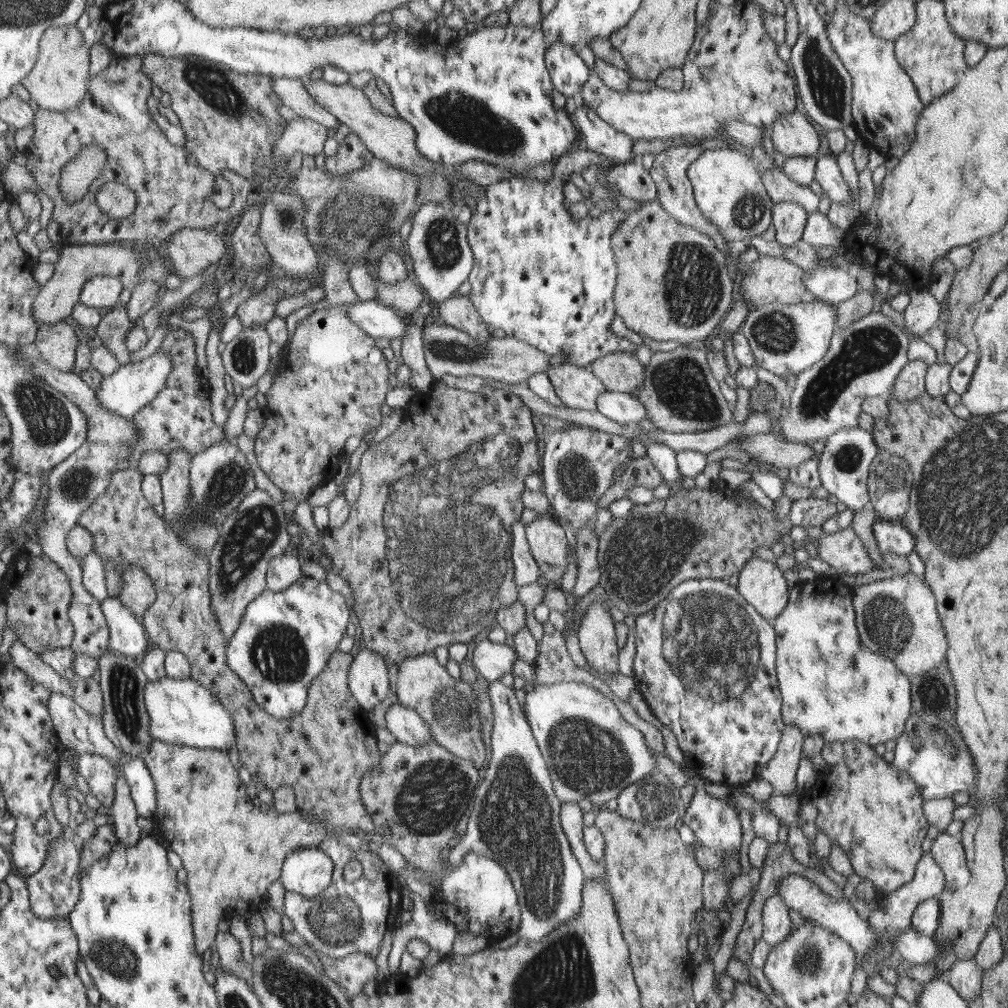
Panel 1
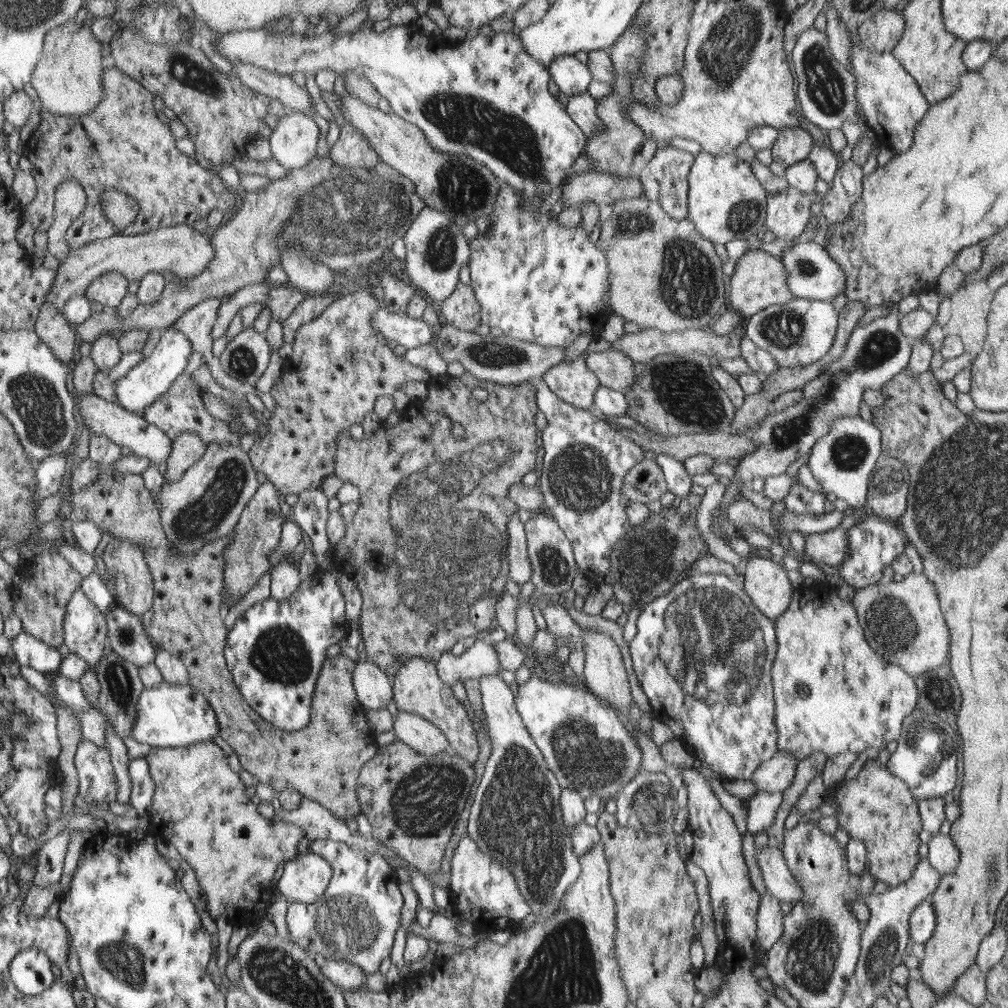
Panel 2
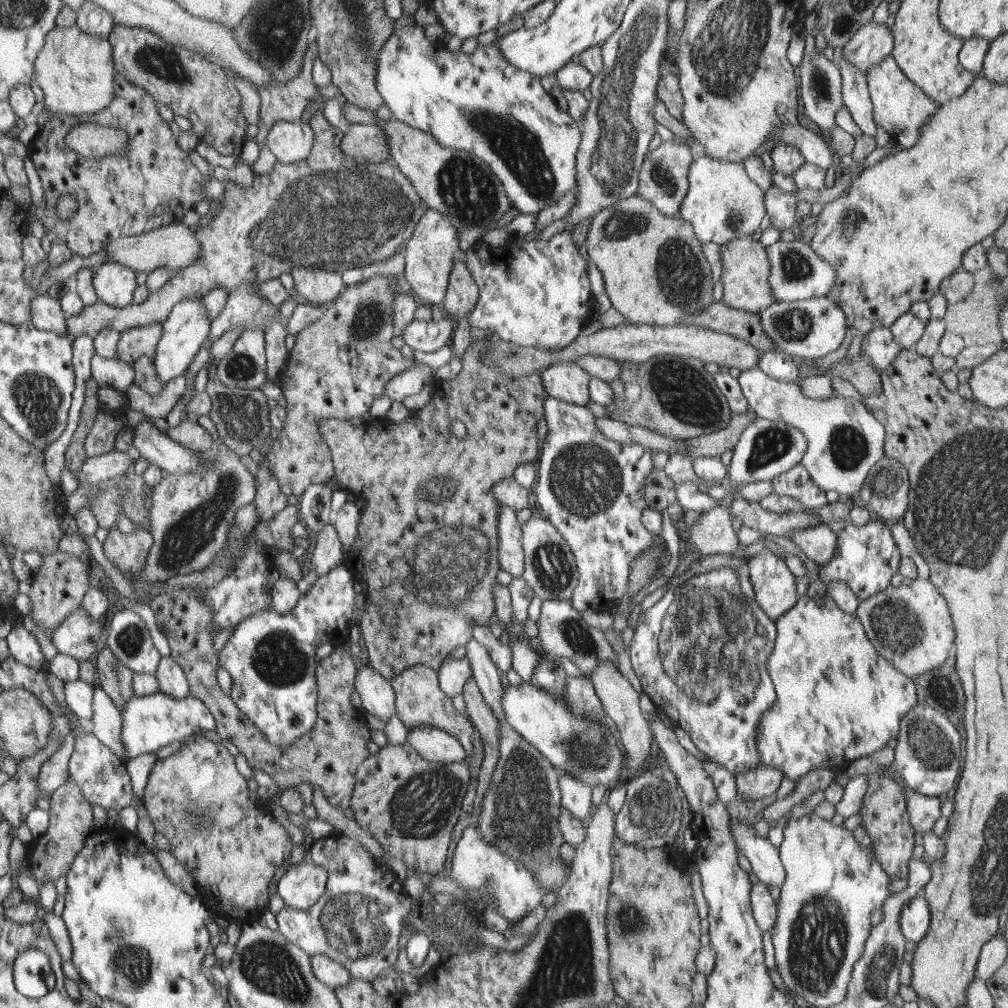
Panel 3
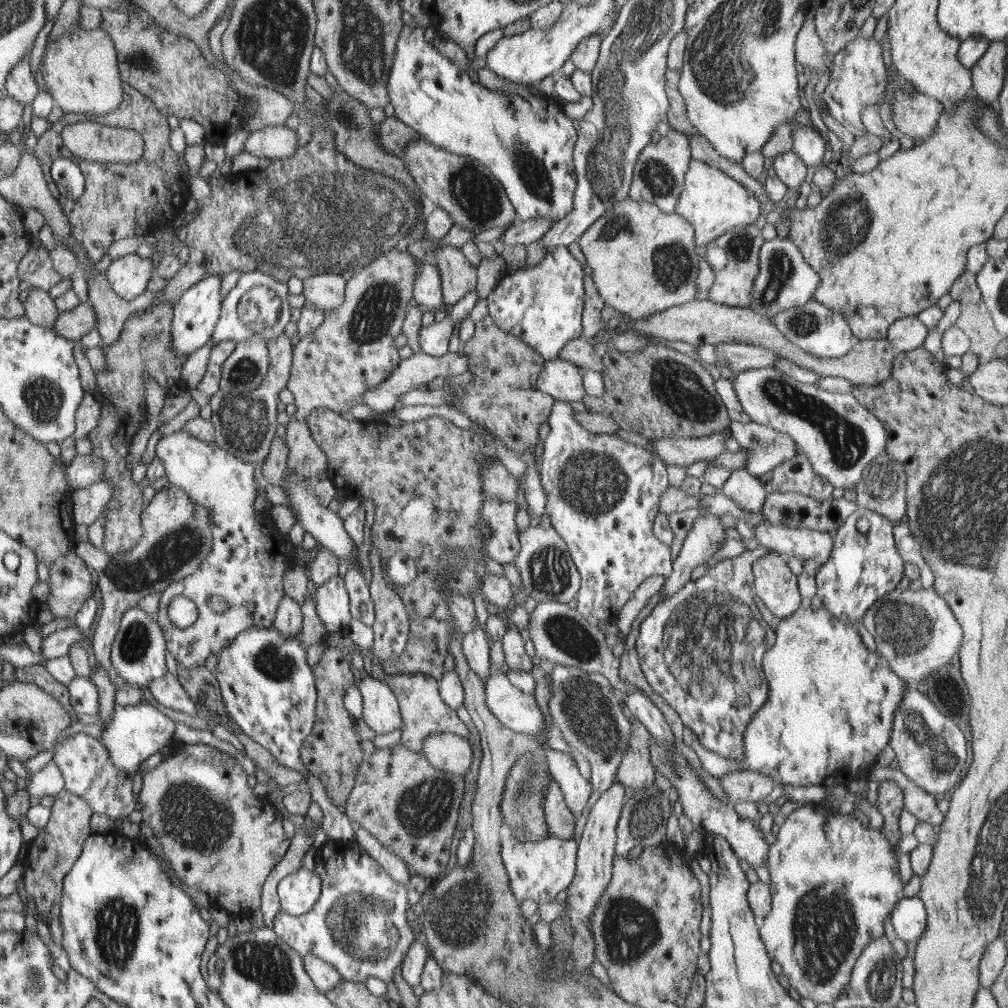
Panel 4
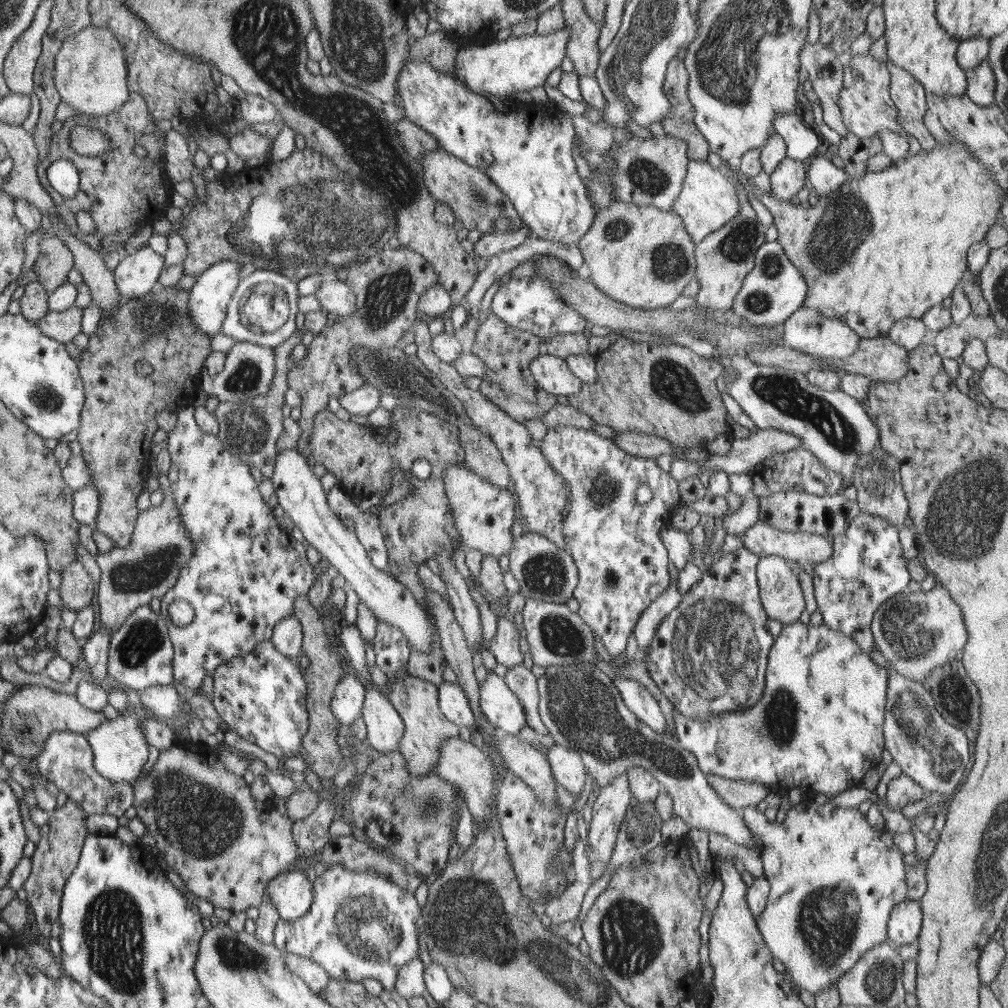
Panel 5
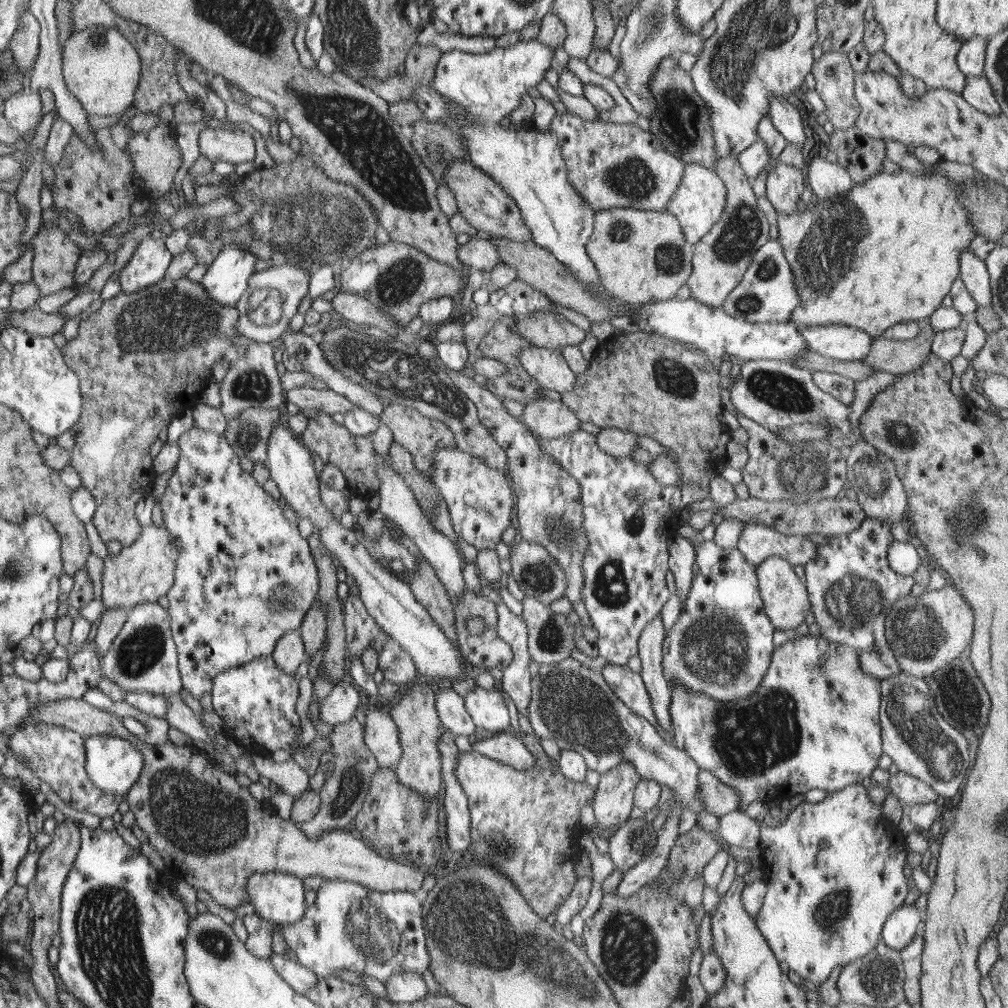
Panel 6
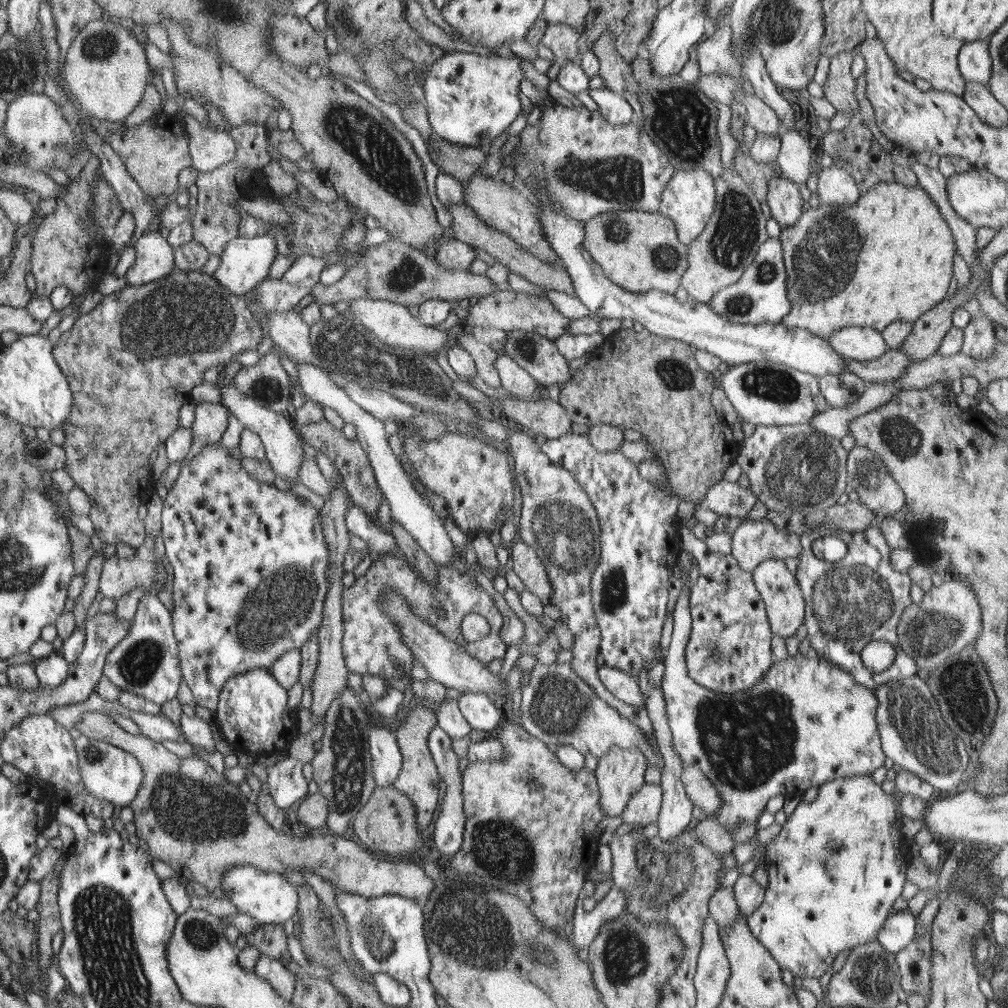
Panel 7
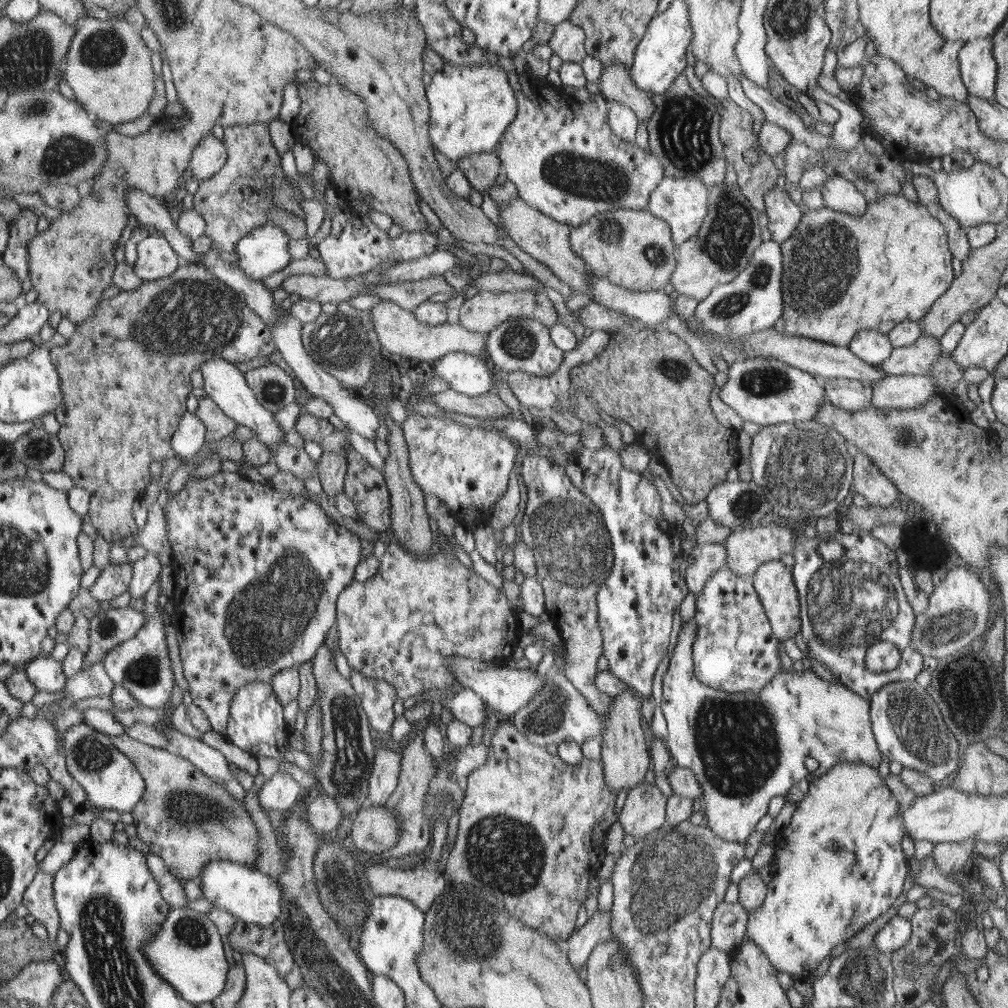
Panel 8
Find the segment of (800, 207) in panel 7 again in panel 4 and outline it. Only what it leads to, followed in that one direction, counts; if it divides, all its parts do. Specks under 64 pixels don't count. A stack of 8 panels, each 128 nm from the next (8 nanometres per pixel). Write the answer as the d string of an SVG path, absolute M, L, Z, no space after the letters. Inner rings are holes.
M786 151L773 157L774 172L788 190L798 191L804 180L808 180L810 169L794 151Z

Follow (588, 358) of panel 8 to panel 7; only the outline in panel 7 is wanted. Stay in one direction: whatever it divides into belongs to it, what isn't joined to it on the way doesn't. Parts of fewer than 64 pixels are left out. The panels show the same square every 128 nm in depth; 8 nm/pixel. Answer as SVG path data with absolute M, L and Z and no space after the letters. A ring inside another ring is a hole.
M499 355L496 361L494 362L494 368L496 368L496 372L498 372L500 380L502 382L502 386L504 388L516 395L518 399L522 399L522 401L526 402L538 402L543 399L537 399L535 392L537 391L536 380L524 370L512 357L508 355Z

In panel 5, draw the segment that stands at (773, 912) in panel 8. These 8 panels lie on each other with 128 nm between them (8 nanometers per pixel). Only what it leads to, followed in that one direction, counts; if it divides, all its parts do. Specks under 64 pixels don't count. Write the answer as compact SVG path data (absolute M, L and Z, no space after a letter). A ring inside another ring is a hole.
M815 802L800 804L800 806L793 805L782 823L776 821L772 823L768 822L764 813L758 811L756 806L753 805L743 806L740 811L748 828L752 830L754 835L759 837L759 847L761 849L761 859L765 873L764 878L771 885L766 910L758 916L757 920L761 930L761 936L764 938L765 944L770 948L770 952L773 952L774 958L780 960L786 967L788 974L792 976L792 984L797 989L808 990L808 992L816 995L820 990L828 988L832 982L836 983L840 979L840 976L846 974L865 952L868 952L876 945L888 941L887 929L889 915L896 904L907 899L907 879L903 861L904 854L895 846L894 840L890 838L887 829L885 827L880 830L878 828L872 828L866 818L866 814L860 812L858 807L832 808L828 802L824 805L818 805Z

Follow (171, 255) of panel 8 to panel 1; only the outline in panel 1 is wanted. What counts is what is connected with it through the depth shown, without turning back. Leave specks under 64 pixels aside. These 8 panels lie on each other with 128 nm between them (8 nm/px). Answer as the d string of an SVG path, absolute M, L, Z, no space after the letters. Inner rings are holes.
M94 275L83 284L78 302L97 309L113 307L121 292L122 283L118 277Z

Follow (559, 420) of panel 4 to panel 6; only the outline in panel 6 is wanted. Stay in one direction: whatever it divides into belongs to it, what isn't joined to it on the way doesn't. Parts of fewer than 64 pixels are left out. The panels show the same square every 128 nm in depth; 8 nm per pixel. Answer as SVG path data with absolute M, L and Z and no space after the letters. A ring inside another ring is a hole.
M570 430L569 435L563 435L561 438L545 439L543 447L581 484L581 500L585 513L583 530L588 543L586 555L582 559L582 568L585 569L582 596L585 598L590 622L598 630L594 645L609 664L626 666L628 658L638 652L640 633L660 613L670 596L670 590L666 586L666 574L668 574L666 542L669 542L668 534L670 534L668 518L680 520L678 514L684 510L680 498L680 486L660 483L652 475L649 466L634 462L631 456L616 457L606 453L600 448L594 432ZM640 489L646 494L646 500L642 505L637 500L637 492Z

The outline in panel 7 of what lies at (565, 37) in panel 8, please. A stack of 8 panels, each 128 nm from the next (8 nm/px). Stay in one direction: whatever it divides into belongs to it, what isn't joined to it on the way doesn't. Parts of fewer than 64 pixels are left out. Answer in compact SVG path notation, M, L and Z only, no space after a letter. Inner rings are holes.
M549 23L540 44L550 49L560 63L578 61L577 41L580 37L580 32L568 24Z

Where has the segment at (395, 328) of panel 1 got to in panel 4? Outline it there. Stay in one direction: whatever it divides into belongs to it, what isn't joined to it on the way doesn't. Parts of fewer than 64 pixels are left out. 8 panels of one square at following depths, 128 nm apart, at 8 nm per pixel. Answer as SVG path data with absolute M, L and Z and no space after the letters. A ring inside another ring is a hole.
M474 288L464 299L453 305L450 313L448 312L442 321L434 321L429 326L423 326L422 330L418 331L420 350L434 357L450 352L455 345L457 327L469 316L477 302L477 290Z

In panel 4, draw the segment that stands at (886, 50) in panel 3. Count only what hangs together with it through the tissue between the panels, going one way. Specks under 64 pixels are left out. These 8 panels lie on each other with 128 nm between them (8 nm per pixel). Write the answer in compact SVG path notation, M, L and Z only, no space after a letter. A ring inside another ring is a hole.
M856 37L844 50L832 57L832 74L826 86L823 99L834 120L838 120L853 135L864 135L867 130L860 120L864 105L880 105L883 102L882 93L888 86L888 72L883 60L883 47L874 37Z

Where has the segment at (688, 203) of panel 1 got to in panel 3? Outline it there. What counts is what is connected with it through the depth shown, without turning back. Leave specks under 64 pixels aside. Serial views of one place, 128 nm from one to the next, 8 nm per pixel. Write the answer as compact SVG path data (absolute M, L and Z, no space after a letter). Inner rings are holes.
M678 139L662 142L658 148L645 156L636 194L643 200L650 201L662 213L670 217L677 216L689 191L689 169L692 167L693 159L690 148Z

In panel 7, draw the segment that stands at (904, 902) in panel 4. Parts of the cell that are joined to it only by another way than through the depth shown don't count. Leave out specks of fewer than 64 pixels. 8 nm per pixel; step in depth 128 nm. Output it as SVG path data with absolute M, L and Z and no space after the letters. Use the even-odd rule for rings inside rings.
M908 909L893 912L880 928L876 939L886 951L897 954L913 942L916 926L917 918Z

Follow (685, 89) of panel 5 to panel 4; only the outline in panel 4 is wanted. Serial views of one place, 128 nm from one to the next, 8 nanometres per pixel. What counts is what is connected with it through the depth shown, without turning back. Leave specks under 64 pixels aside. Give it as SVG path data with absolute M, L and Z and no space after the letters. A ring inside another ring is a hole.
M669 70L666 72L666 92L669 96L670 108L668 119L671 130L680 131L690 136L697 134L697 129L688 117L688 106L685 97L680 91L681 70Z

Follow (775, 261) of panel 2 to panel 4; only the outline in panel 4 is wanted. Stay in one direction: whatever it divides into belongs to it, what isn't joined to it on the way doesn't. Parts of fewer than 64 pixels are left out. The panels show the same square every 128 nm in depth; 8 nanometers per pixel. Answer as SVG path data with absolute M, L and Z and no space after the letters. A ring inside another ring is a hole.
M755 223L730 230L703 246L702 257L715 274L713 285L708 290L708 299L729 307L750 307L755 290L754 280L761 268L760 250L762 244L764 244L764 240L762 240L762 234Z

